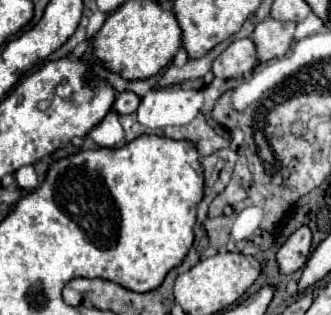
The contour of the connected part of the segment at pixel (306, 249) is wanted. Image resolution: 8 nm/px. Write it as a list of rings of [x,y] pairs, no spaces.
[[[308,226],[298,228],[276,252],[276,262],[280,274],[292,274],[300,270],[310,254],[310,242],[312,242],[312,232]]]

